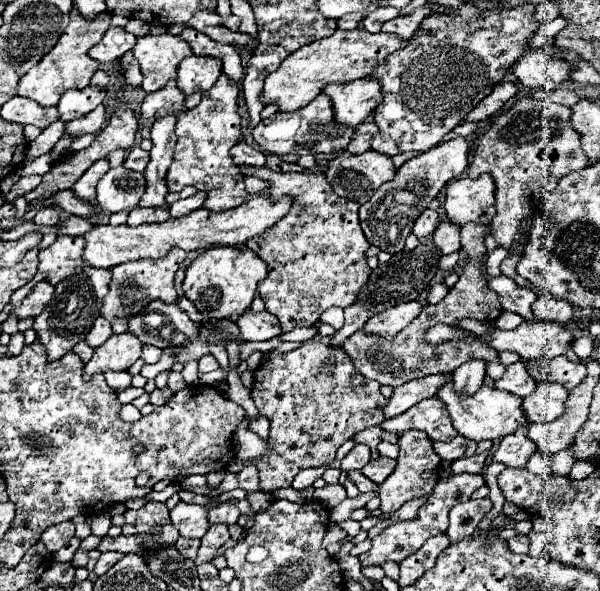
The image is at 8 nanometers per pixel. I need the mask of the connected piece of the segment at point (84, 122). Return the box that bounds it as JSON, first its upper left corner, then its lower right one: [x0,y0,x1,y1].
[65,105,109,137]

